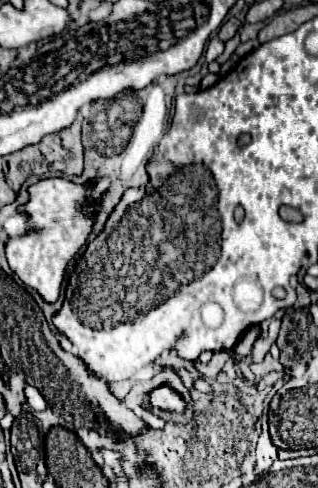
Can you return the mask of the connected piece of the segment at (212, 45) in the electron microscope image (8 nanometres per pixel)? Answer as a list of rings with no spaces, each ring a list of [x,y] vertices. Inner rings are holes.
[[[213,37],[210,39],[205,55],[205,59],[207,63],[211,63],[212,61],[215,61],[215,59],[222,54],[224,50],[223,45],[224,43],[220,41],[217,37]]]

